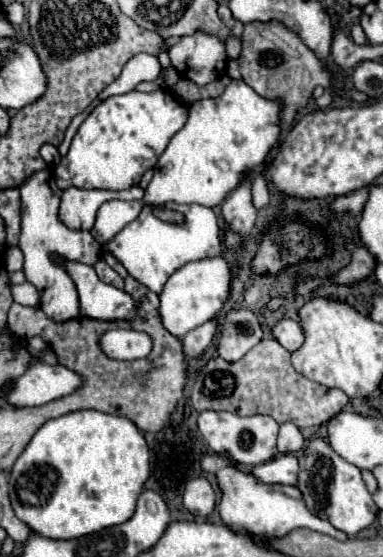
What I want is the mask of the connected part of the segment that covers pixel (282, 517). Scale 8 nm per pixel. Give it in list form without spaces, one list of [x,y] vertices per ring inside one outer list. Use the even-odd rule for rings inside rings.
[[[203,453],[201,455],[201,469],[205,473],[213,473],[219,481],[221,489],[221,503],[219,503],[219,515],[225,525],[239,533],[249,535],[287,535],[289,531],[297,527],[307,527],[311,531],[319,531],[325,535],[331,535],[335,539],[345,539],[343,531],[331,527],[327,519],[319,519],[315,513],[307,511],[307,505],[303,503],[301,493],[297,487],[281,487],[281,485],[267,485],[259,483],[255,475],[245,473],[237,467],[237,463],[231,459],[231,455],[215,455],[215,453]]]

